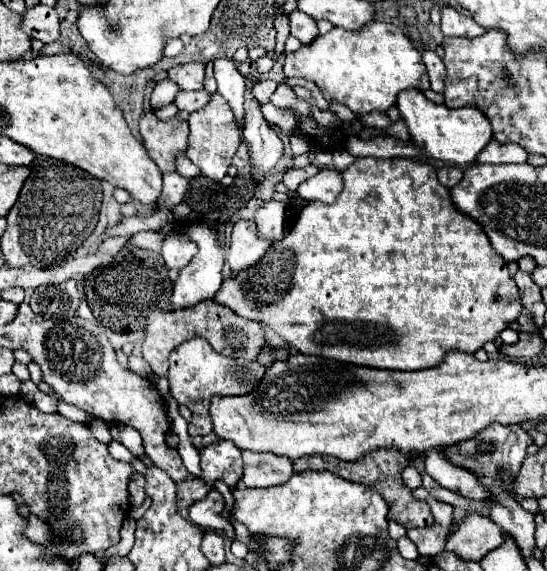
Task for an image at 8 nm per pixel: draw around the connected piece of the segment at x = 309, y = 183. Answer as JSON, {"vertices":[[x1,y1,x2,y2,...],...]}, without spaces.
{"vertices":[[322,168,316,176,304,180,298,186,298,196,304,200,320,200,320,202,334,202,344,188,342,172]]}

